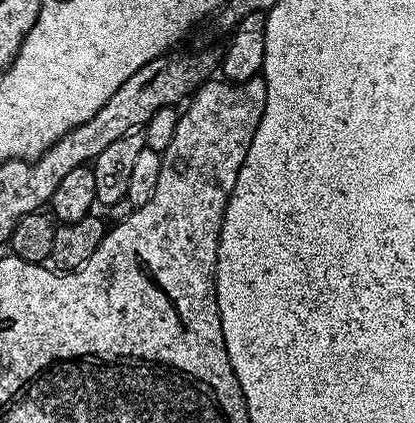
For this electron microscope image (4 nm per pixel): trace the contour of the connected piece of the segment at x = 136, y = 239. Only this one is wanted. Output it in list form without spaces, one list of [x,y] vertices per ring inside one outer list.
[[[261,76],[246,82],[210,80],[200,86],[184,107],[185,115],[178,120],[169,147],[161,154],[155,196],[151,196],[147,204],[130,209],[130,214],[112,227],[117,233],[117,249],[133,256],[134,265],[140,265],[155,283],[156,289],[164,292],[168,305],[173,306],[179,320],[183,320],[182,330],[218,330],[221,326],[215,277],[221,221],[229,202],[229,193],[235,188],[239,168],[243,168],[247,148],[251,148],[251,140],[259,128],[266,104],[267,84]]]

